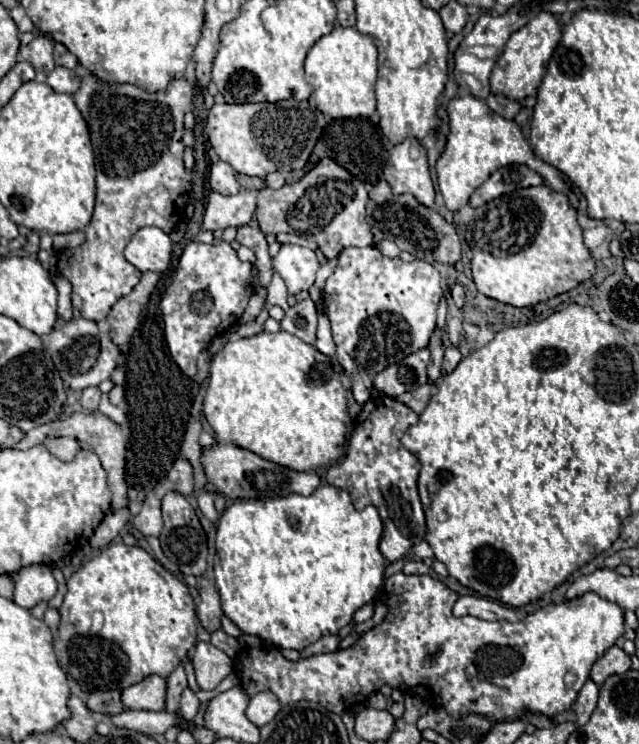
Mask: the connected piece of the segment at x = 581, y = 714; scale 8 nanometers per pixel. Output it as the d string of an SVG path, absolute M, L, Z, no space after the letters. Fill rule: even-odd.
M587 680L587 684L581 688L575 704L571 706L571 710L577 716L577 726L585 726L589 722L589 716L593 714L595 706L597 706L597 698L599 698L599 688Z

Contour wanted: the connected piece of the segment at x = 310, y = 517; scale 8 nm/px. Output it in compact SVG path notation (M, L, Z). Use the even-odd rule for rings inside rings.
M323 484L319 486L313 494L309 496L299 496L299 494L291 494L291 496L276 496L271 498L252 498L237 500L233 502L223 516L219 518L219 526L217 526L217 564L215 564L215 584L217 590L221 594L221 608L225 612L225 616L243 632L243 634L251 634L257 636L265 642L269 642L273 648L291 648L291 650L305 650L307 646L311 646L313 642L317 642L321 636L327 634L337 634L345 624L351 622L353 614L365 606L367 602L371 602L377 592L383 586L383 572L385 572L385 558L379 552L379 540L383 534L383 522L377 514L375 506L367 506L361 512L357 512L351 504L351 498L345 490L339 490L335 486Z

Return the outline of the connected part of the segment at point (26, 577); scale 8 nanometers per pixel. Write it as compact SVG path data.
M27 566L11 576L13 580L13 602L21 608L31 610L39 602L49 602L57 592L57 582L49 566Z

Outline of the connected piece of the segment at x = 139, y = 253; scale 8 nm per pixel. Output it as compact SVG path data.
M141 228L125 248L125 258L141 272L165 272L171 262L173 244L161 228Z

